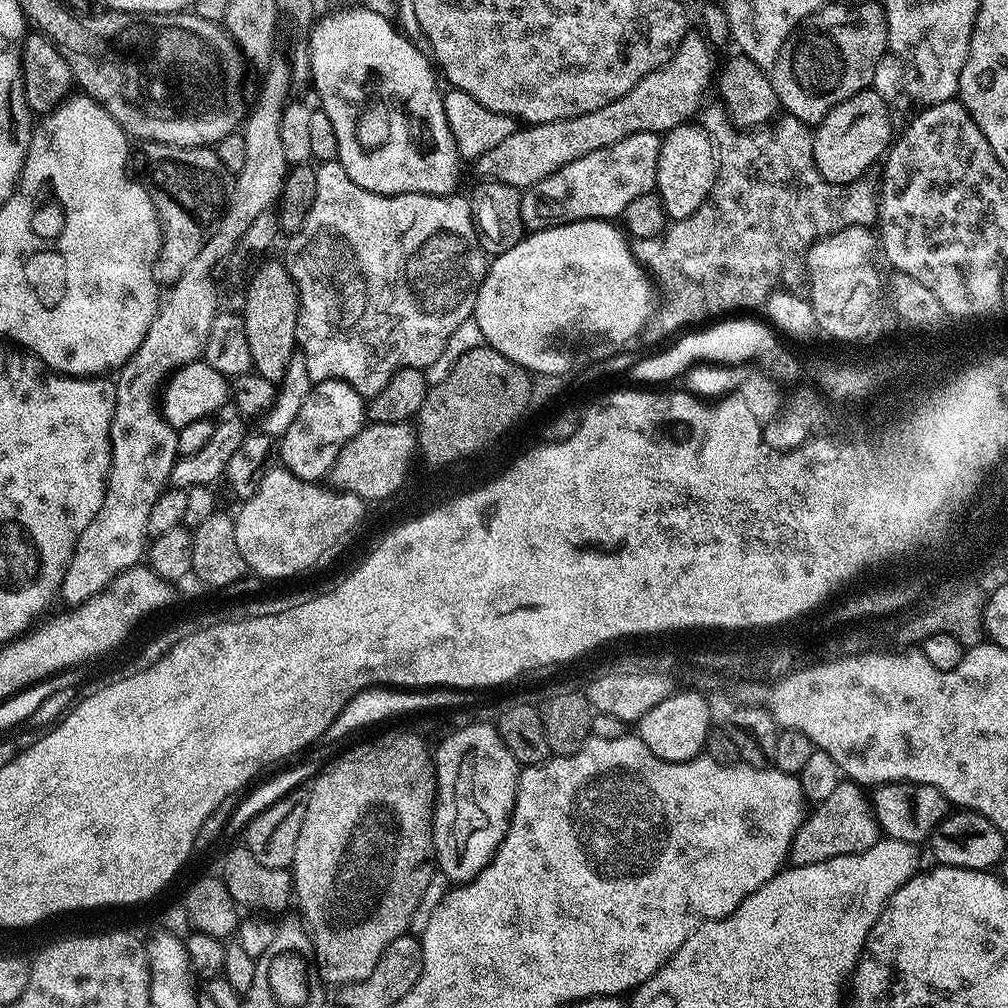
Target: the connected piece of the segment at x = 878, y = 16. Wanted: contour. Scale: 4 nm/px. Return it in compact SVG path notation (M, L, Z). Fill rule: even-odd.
M830 2L822 11L801 23L798 31L780 51L775 66L770 69L770 79L779 107L803 124L820 124L822 118L826 118L826 114L834 110L834 106L846 102L846 98L854 98L854 94L871 89L875 67L888 51L888 23L879 3L846 8Z

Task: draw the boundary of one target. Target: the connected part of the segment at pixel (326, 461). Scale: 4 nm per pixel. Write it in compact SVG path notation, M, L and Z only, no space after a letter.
M322 380L313 383L308 389L308 396L302 402L302 410L298 410L298 418L286 426L284 435L278 440L279 463L298 478L320 482L329 475L342 446L354 439L366 427L366 400L359 396L345 380Z

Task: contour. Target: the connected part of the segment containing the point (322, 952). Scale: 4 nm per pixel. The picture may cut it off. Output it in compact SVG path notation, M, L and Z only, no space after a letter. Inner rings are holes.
M380 734L377 740L372 740L369 744L363 744L362 742L357 743L356 747L356 756L350 756L346 751L344 755L348 757L348 760L345 760L342 756L341 759L344 761L344 764L337 764L334 759L325 767L323 770L320 770L310 781L310 787L312 789L308 792L308 801L305 802L304 808L302 807L302 826L298 830L298 846L294 846L294 858L290 865L290 880L294 885L296 884L296 900L300 903L300 912L304 915L304 928L308 931L308 936L312 939L312 948L316 951L316 968L314 964L314 972L321 976L328 984L338 984L337 986L345 986L354 983L358 983L360 980L366 979L371 972L374 970L376 965L381 958L383 951L386 950L390 942L394 942L399 936L405 935L409 931L412 915L414 910L418 906L418 902L422 898L422 894L426 890L426 886L430 882L430 878L434 875L434 864L430 857L434 852L434 832L430 827L430 821L434 816L434 768L430 763L430 748L426 746L427 743L423 739L421 740L390 740L386 734Z

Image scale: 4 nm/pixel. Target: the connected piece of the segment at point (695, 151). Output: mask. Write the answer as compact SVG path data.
M689 122L681 124L679 128L673 128L671 132L663 137L660 145L660 157L656 167L656 188L664 210L672 220L681 220L698 206L710 194L712 184L716 181L717 153L714 151L713 141L709 133L703 127Z

